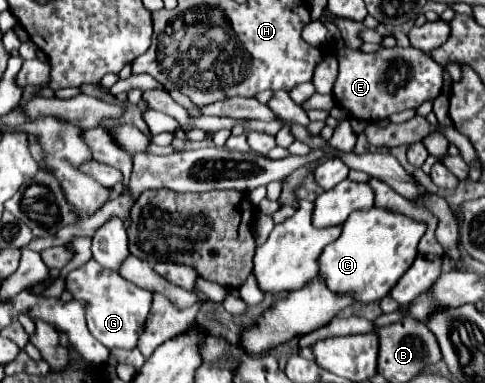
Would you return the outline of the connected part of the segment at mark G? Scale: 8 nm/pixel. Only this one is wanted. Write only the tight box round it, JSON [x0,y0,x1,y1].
[65,259,153,349]

